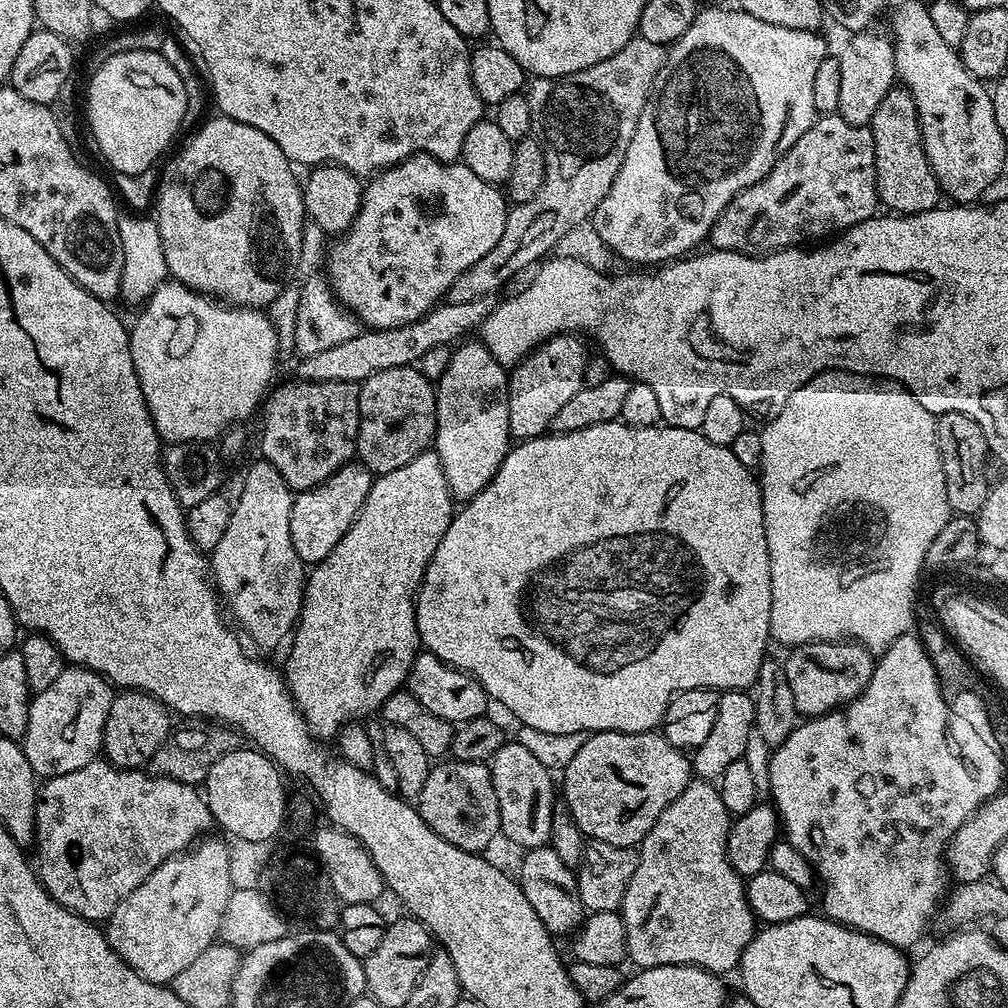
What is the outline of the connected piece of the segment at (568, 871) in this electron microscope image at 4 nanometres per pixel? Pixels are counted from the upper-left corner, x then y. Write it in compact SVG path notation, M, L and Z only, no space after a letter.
M551 846L529 848L521 856L524 857L520 860L518 883L522 894L526 894L526 902L534 906L534 914L542 918L546 930L552 933L553 937L560 938L564 935L567 937L575 933L584 923L586 909L578 894L573 865L562 862L562 858L554 854Z

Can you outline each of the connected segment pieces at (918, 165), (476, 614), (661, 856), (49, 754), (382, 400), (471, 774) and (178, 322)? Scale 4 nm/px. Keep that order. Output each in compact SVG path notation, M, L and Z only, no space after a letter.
M894 86L882 98L870 125L874 138L874 166L876 167L876 194L889 213L917 216L919 212L933 211L941 203L940 184L926 158L920 133L914 98L903 86Z
M611 420L598 426L586 426L586 430L558 432L536 436L533 440L521 440L509 447L502 466L498 466L498 474L477 496L463 505L464 508L455 513L446 530L442 534L442 542L438 542L438 550L434 550L434 558L430 558L428 569L424 572L424 580L420 583L420 591L416 593L416 625L420 635L420 643L427 651L433 652L443 664L461 668L487 690L489 697L496 700L508 712L513 712L525 728L546 730L546 734L591 734L593 732L650 732L661 727L668 703L673 695L695 688L713 690L748 690L758 678L758 670L764 664L768 644L770 645L770 554L766 546L766 530L762 514L762 494L759 479L753 469L742 466L738 458L734 458L731 448L714 446L710 438L706 438L694 428L670 428L657 426L654 428L632 428L620 420Z
M693 778L688 781L686 790L682 790L682 794L678 794L678 798L674 798L674 802L670 802L670 806L666 806L666 810L662 810L658 822L654 822L654 826L648 831L644 841L638 845L638 859L634 870L634 878L630 878L630 886L626 886L624 900L618 909L620 915L624 917L626 956L629 961L633 960L636 963L635 967L637 969L666 966L667 964L693 964L699 968L704 968L707 972L725 974L724 972L730 971L731 968L733 971L739 965L746 946L758 931L758 921L756 915L752 913L752 907L748 904L748 890L745 877L737 874L728 857L729 827L730 814L722 802L719 787L711 780Z
M66 666L58 678L54 678L51 686L46 690L35 693L30 700L30 718L26 722L26 734L22 741L22 747L26 754L26 762L36 771L37 777L61 776L70 774L70 770L82 770L91 760L101 755L104 743L104 727L106 726L106 714L110 714L113 685L109 684L103 676L91 672L88 668Z
M419 367L382 370L363 381L360 389L360 425L356 456L376 476L390 474L418 454L429 451L436 438L436 390Z
M451 758L437 764L440 764L437 768L429 767L426 786L422 786L418 797L421 818L446 842L467 852L483 853L483 848L490 847L492 839L501 835L498 794L494 794L491 767L484 762Z
M165 282L139 309L140 317L136 325L131 325L128 341L130 342L130 354L134 358L134 370L138 374L138 382L142 386L142 398L146 398L146 406L152 415L152 421L156 427L161 441L174 444L190 444L193 442L212 442L221 437L232 424L247 421L247 416L252 411L261 407L270 385L273 383L272 375L276 372L276 347L279 346L278 329L269 322L267 315L259 308L237 308L229 306L213 297L201 296L199 292L188 288L184 284Z

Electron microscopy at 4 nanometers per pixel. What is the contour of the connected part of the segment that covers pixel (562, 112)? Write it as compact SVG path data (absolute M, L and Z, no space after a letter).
M637 34L618 54L610 54L606 62L598 62L574 74L542 76L531 81L532 89L530 84L526 95L530 102L532 132L544 151L544 184L530 202L509 207L506 230L502 230L498 246L494 246L486 258L478 258L470 270L458 274L448 291L447 303L491 297L511 276L543 261L571 228L591 217L598 202L602 202L602 198L610 194L610 186L614 186L622 158L626 158L626 146L630 146L630 138L634 138L638 118L652 96L654 78L658 70L662 70L665 55L665 45L646 42L646 38Z

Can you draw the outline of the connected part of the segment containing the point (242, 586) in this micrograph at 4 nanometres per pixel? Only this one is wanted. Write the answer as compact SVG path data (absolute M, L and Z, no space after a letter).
M263 458L256 461L244 472L244 481L240 484L240 493L232 504L230 522L226 522L226 530L222 538L218 538L218 546L210 553L210 579L221 597L228 596L228 604L232 612L244 624L260 624L256 628L256 640L264 648L276 648L289 639L300 618L300 608L304 605L304 585L306 568L294 550L294 542L290 538L290 510L294 493L286 486L282 474L270 466Z

